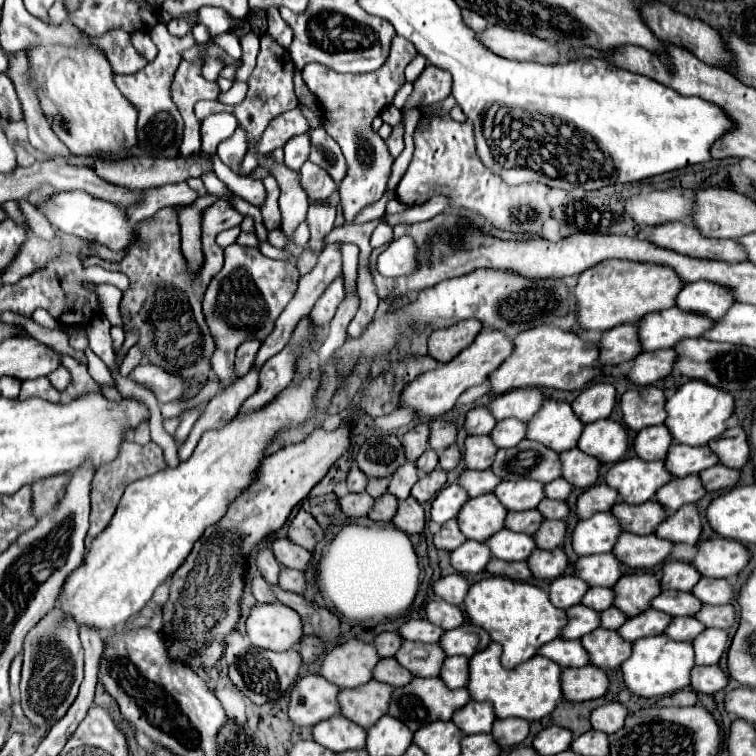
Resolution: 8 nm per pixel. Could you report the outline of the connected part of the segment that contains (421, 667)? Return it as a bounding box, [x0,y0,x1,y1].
[395,642,445,678]

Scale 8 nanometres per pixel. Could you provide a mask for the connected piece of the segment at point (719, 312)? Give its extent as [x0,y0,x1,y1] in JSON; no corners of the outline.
[677,282,737,320]

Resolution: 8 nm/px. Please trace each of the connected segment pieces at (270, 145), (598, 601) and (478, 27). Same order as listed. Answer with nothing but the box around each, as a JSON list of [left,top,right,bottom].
[[259,108,309,154],[581,588,613,612],[463,10,487,32]]

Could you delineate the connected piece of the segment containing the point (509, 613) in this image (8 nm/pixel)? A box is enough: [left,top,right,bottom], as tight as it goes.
[463,576,567,670]

